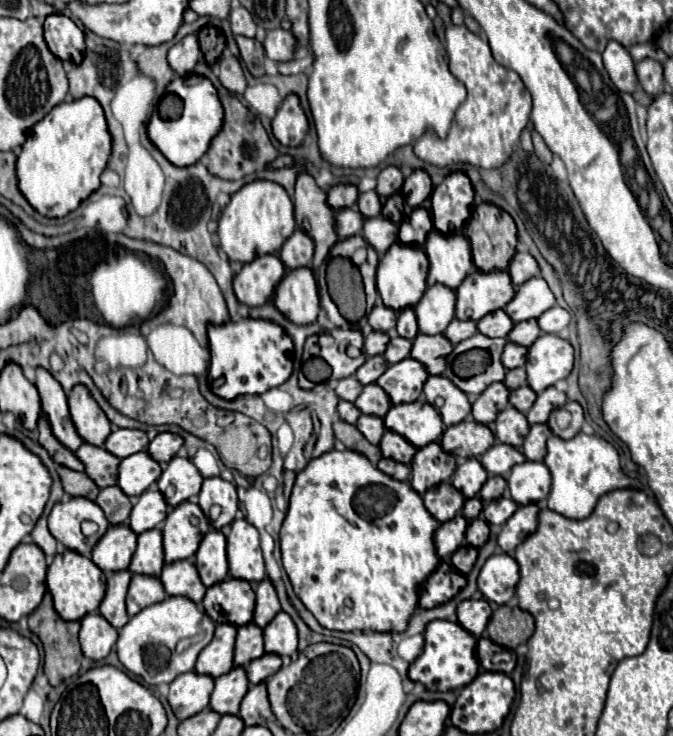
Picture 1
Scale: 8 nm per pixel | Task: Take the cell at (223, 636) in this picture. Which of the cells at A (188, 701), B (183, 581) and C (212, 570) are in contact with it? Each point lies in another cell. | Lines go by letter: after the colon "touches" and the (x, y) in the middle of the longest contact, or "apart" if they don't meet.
A: touches (204, 674)
B: apart
C: apart

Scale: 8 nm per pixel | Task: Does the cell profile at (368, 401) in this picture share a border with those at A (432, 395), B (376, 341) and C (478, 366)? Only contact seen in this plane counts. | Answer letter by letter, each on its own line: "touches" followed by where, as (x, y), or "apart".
A: apart
B: apart
C: apart

